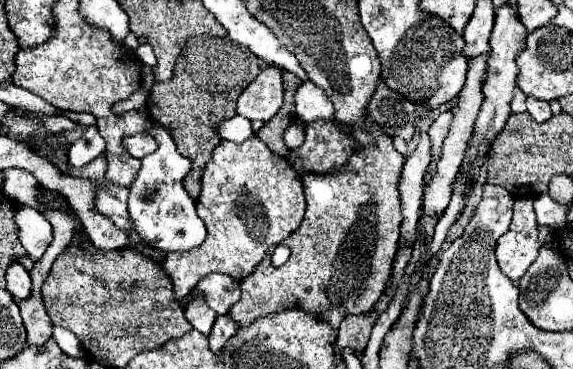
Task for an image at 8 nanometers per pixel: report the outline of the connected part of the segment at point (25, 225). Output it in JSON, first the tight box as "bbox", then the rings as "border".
{"bbox":[16,205,54,261],"border":[[[24,205],[18,207],[16,211],[16,225],[18,225],[20,243],[28,251],[28,257],[38,261],[54,239],[52,225],[46,221],[42,213]]]}

